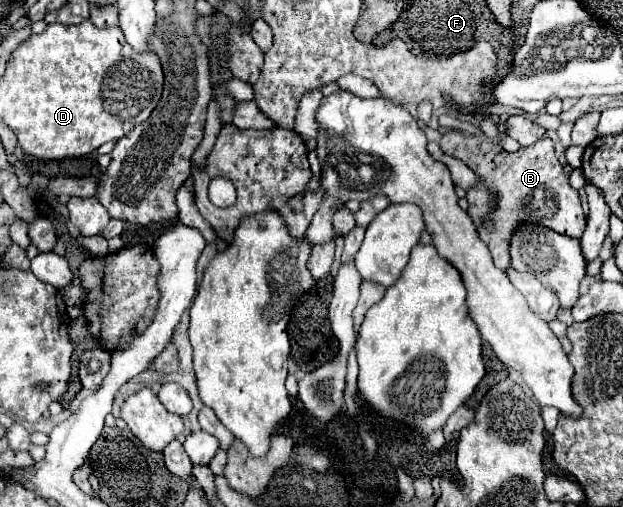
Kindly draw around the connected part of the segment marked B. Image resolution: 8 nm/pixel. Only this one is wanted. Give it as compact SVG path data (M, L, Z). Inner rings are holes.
M447 132L447 134L443 134L439 146L445 154L463 160L473 172L477 172L481 176L481 184L466 192L467 212L471 214L471 218L473 218L473 222L475 222L475 226L481 234L481 240L487 244L497 268L507 270L507 266L509 266L509 238L511 238L513 228L517 226L517 220L525 220L525 222L529 220L529 222L543 224L543 226L547 226L547 228L551 228L559 234L569 236L569 238L579 238L583 234L585 214L583 214L583 208L581 208L581 198L579 198L577 190L573 190L569 186L569 176L563 172L557 156L555 156L551 138L545 136L543 140L537 140L533 146L519 148L519 152L505 152L499 142L493 142L487 136L463 136L459 132ZM490 191L495 191L498 195L497 212L493 212L489 200Z

